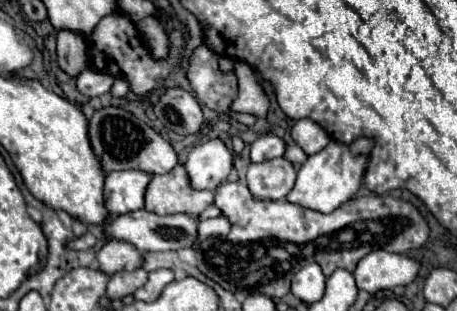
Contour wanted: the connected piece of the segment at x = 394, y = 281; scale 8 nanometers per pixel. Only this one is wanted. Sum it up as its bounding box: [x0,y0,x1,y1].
[357,249,421,293]

